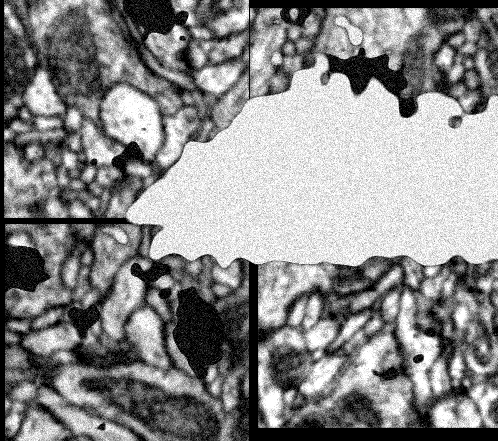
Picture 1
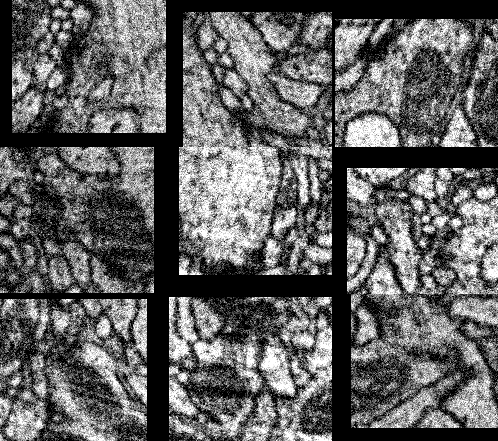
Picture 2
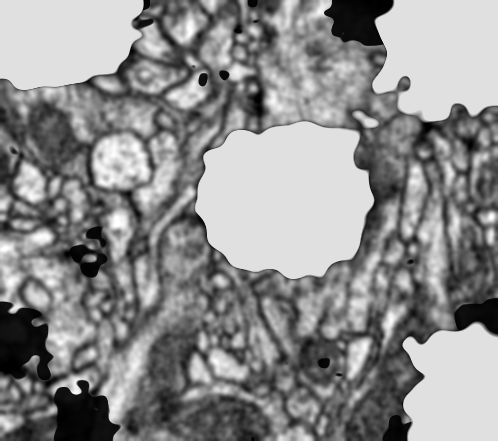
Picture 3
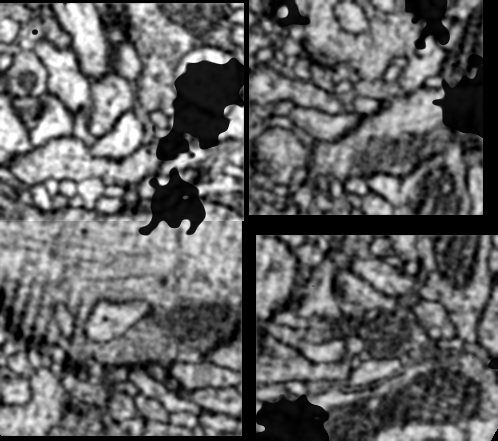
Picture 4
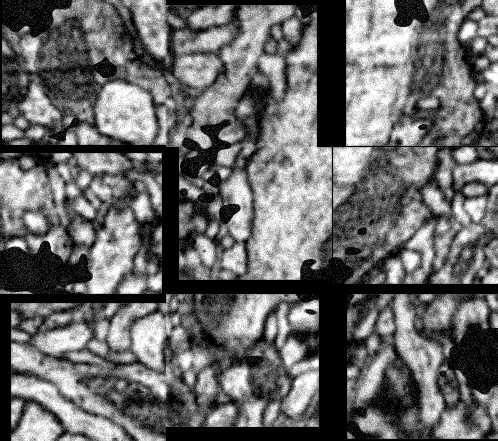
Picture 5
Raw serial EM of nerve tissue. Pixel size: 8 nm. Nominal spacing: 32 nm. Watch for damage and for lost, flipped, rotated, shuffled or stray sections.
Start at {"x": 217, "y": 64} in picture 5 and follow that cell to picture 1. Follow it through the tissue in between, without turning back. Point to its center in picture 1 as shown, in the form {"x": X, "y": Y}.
{"x": 213, "y": 80}

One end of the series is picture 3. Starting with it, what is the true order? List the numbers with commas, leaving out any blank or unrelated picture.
3, 4, 2, 1, 5

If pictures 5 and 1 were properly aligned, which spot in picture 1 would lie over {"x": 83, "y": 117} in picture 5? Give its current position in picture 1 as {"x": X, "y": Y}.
{"x": 86, "y": 113}

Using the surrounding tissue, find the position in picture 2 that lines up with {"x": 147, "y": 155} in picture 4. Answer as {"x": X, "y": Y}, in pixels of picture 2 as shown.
{"x": 292, "y": 118}

